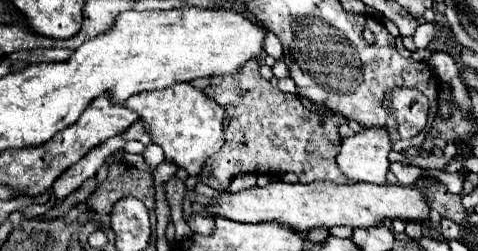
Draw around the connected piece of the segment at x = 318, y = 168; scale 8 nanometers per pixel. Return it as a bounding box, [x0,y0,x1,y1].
[200,59,352,191]

